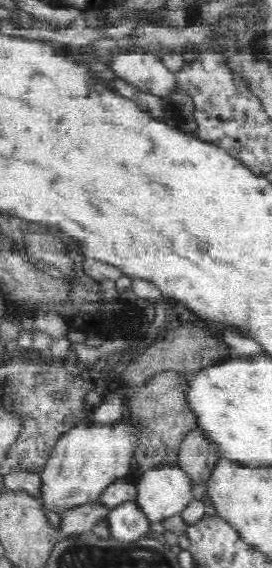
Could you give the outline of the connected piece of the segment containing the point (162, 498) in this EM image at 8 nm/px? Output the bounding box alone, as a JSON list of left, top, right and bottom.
[136,460,194,522]

